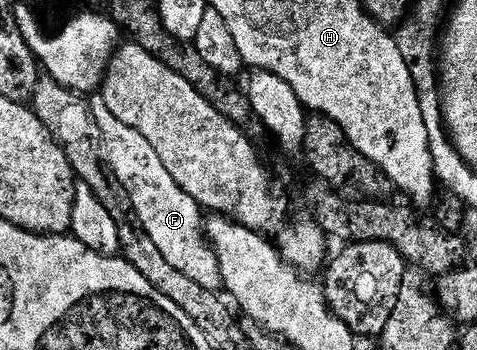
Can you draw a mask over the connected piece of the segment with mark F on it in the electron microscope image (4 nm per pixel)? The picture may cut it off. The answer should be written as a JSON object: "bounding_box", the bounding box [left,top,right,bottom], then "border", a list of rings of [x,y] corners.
{"bounding_box":[89,95,223,290],"border":[[[101,95],[92,96],[89,104],[93,111],[93,119],[97,119],[97,127],[101,127],[107,166],[117,175],[121,187],[125,187],[125,191],[129,191],[129,199],[133,199],[133,207],[137,207],[137,219],[141,219],[141,227],[145,227],[145,231],[149,231],[149,239],[153,239],[153,243],[157,243],[161,255],[165,255],[167,262],[173,267],[177,267],[177,271],[181,271],[181,275],[193,279],[196,283],[201,283],[201,287],[206,289],[222,290],[223,276],[219,266],[219,256],[205,236],[205,217],[201,212],[200,205],[173,181],[173,177],[169,175],[168,171],[165,171],[160,156],[153,151],[152,144],[145,139],[145,136],[133,130],[128,124],[121,123],[120,119],[117,119],[109,111],[108,104],[105,103],[105,99]]]}

